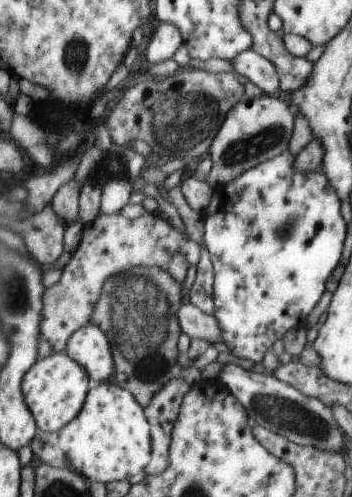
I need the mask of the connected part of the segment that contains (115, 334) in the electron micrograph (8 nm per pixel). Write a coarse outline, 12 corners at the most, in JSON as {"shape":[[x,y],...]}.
{"shape":[[165,268],[102,285],[90,317],[116,383],[144,408],[178,363],[185,292]]}

